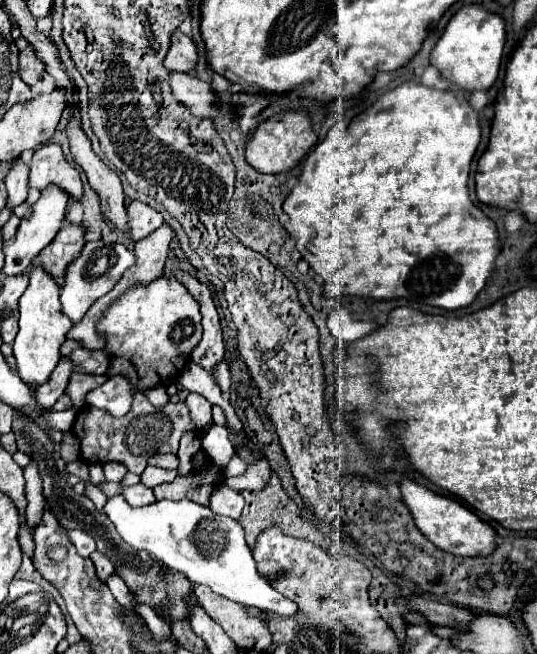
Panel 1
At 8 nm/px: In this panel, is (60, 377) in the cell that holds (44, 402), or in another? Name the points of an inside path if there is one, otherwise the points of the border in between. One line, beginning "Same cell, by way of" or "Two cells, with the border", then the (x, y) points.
Same cell, by way of (54, 394)

